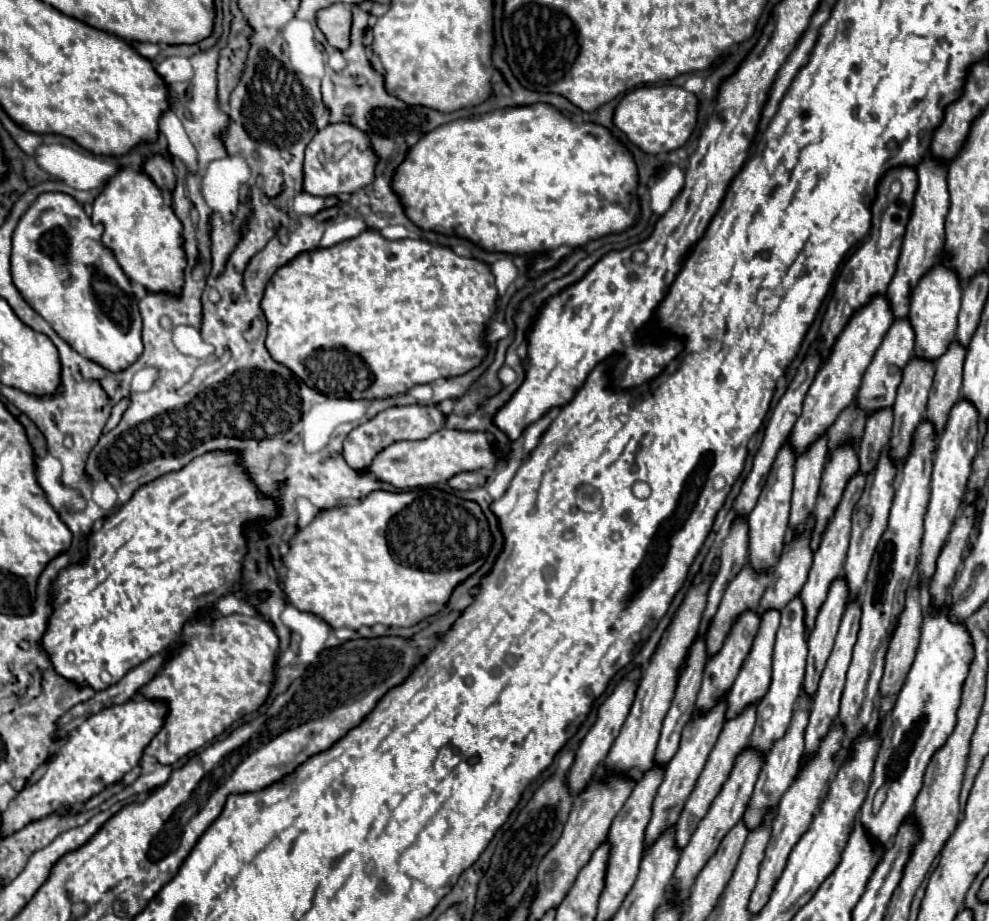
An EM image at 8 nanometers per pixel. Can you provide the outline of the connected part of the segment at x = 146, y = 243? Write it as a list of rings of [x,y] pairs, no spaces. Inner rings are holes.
[[[129,166],[119,168],[93,200],[91,220],[103,224],[103,244],[113,250],[131,282],[143,284],[149,292],[181,290],[181,274],[185,268],[181,222],[173,208],[163,202],[161,190],[143,170],[133,170]]]

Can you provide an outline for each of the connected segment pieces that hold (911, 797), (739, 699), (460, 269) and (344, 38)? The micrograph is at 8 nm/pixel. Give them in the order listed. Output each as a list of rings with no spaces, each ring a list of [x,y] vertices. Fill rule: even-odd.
[[[925,602],[925,618],[921,626],[917,656],[891,710],[887,722],[887,728],[891,730],[889,734],[885,734],[885,742],[877,754],[873,786],[869,786],[869,798],[865,798],[865,806],[861,808],[861,818],[869,818],[869,824],[865,824],[865,832],[869,834],[873,846],[885,846],[887,842],[891,842],[897,826],[915,804],[915,798],[923,786],[923,774],[929,758],[945,744],[945,740],[953,732],[957,722],[955,712],[961,702],[961,686],[969,672],[971,658],[973,646],[969,642],[969,632],[965,630],[965,626],[953,624],[949,620],[947,606],[943,606],[941,610],[933,610],[933,606]],[[879,788],[887,790],[887,798],[877,816],[873,816],[871,804]]]
[[[775,608],[765,610],[761,614],[761,624],[753,640],[753,646],[727,696],[729,710],[725,718],[729,718],[733,710],[741,710],[745,702],[757,702],[757,698],[765,696],[765,690],[769,688],[769,678],[771,678],[773,642],[775,642],[777,628],[779,628],[779,610]]]
[[[365,230],[363,234],[351,240],[345,240],[341,244],[335,244],[331,248],[317,248],[313,252],[299,254],[287,266],[275,272],[275,276],[267,284],[267,290],[261,302],[263,314],[267,318],[267,344],[265,346],[275,362],[289,368],[297,378],[301,378],[309,388],[315,388],[319,394],[325,394],[331,398],[353,398],[353,400],[373,400],[373,398],[383,398],[383,396],[395,396],[399,392],[407,392],[409,388],[417,384],[427,384],[437,378],[459,376],[479,366],[479,362],[485,358],[485,352],[487,352],[481,340],[481,334],[491,314],[495,312],[495,298],[497,298],[495,278],[485,262],[477,262],[473,258],[461,258],[449,248],[437,250],[423,240],[405,238],[405,240],[389,242],[377,230]]]
[[[331,4],[329,8],[317,10],[315,22],[319,30],[325,34],[329,46],[337,50],[345,50],[349,46],[349,26],[351,26],[349,6]]]

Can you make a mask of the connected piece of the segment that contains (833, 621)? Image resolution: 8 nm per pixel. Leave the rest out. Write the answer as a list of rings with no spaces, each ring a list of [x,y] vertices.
[[[839,576],[833,580],[827,600],[823,602],[817,614],[815,628],[809,634],[809,656],[807,656],[807,672],[805,672],[805,682],[803,682],[803,690],[807,694],[815,694],[817,690],[821,672],[833,650],[835,634],[839,630],[839,622],[845,612],[847,600],[849,600],[849,586],[847,586],[845,576]]]

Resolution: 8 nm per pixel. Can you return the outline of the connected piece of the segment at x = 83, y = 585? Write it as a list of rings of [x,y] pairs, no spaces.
[[[207,452],[199,458],[195,458],[193,462],[189,462],[189,466],[185,466],[173,474],[165,474],[165,478],[157,478],[157,482],[149,482],[149,486],[141,486],[141,490],[137,490],[129,502],[125,502],[115,514],[111,514],[103,522],[103,526],[97,532],[93,532],[89,536],[87,558],[63,568],[51,584],[53,614],[49,616],[51,622],[47,622],[47,630],[41,638],[41,648],[49,656],[55,672],[59,676],[63,676],[65,680],[73,682],[77,688],[89,686],[93,690],[105,690],[107,682],[101,678],[101,674],[107,672],[111,676],[109,684],[119,682],[129,670],[133,670],[133,666],[139,666],[147,658],[165,650],[165,646],[169,646],[169,642],[173,642],[173,638],[177,638],[177,634],[181,634],[181,626],[193,612],[205,610],[205,606],[213,606],[219,596],[229,594],[233,590],[233,586],[241,580],[241,570],[237,572],[237,566],[241,566],[241,560],[245,556],[245,538],[241,534],[241,528],[257,516],[271,518],[273,514],[275,514],[275,502],[261,496],[255,490],[253,482],[249,482],[249,478],[245,474],[245,468],[239,464],[239,458],[231,452]]]

